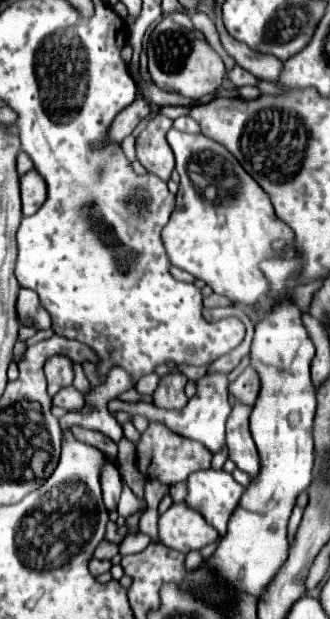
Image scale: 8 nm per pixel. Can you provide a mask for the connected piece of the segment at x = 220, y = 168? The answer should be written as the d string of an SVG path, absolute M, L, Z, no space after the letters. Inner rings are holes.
M176 129L168 131L168 143L176 155L176 171L182 177L180 191L176 194L176 209L174 209L168 225L162 231L162 241L164 241L164 249L166 249L170 263L188 271L196 279L204 281L208 287L212 287L214 293L224 295L234 303L244 303L244 305L258 303L258 299L264 297L270 289L270 283L266 281L264 273L260 271L260 263L270 257L298 259L300 253L294 247L294 233L290 231L290 227L286 227L276 217L268 193L242 169L242 165L238 165L238 161L234 159L234 155L230 151L222 149L222 145L218 145L216 141L210 141L202 133L190 135L190 133L182 133ZM224 175L238 175L238 181L240 181L238 195L236 195L236 199L230 199L228 203L212 205L206 199L204 191L222 191ZM278 239L282 239L286 243L284 249L272 249L272 243Z

